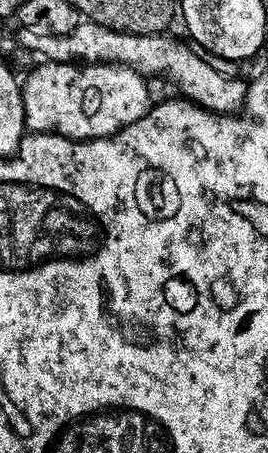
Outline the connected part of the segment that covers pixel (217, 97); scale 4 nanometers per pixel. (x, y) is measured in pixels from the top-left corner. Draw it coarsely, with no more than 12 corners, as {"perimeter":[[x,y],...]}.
{"perimeter":[[86,20],[65,36],[18,33],[48,62],[118,62],[163,74],[214,114],[234,115],[246,81],[211,70],[163,34]]}

